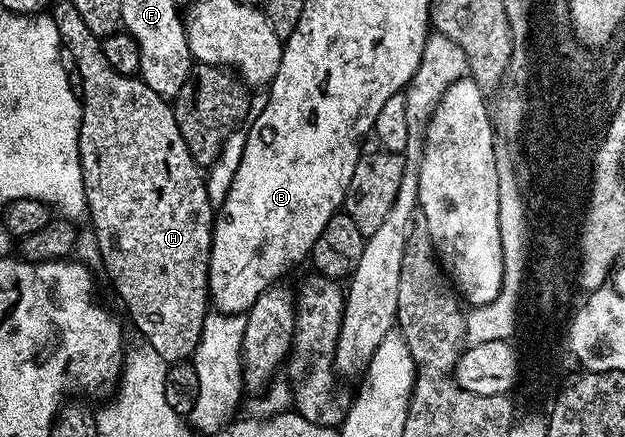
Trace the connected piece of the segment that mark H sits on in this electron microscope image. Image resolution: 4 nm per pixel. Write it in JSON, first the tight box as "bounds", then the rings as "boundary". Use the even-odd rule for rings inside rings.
{"bounds":[60,28,214,364],"boundary":[[[64,28],[64,29],[61,29],[61,32],[60,32],[60,40],[61,40],[61,43],[63,43],[63,45],[64,45],[64,46],[65,46],[65,47],[66,47],[66,54],[67,54],[67,57],[68,57],[68,58],[69,58],[69,59],[70,59],[70,62],[71,62],[71,65],[72,65],[72,66],[73,66],[73,67],[74,67],[74,70],[75,70],[75,66],[74,66],[74,65],[76,65],[76,70],[77,70],[77,72],[78,72],[78,73],[80,73],[80,82],[79,82],[79,78],[78,78],[78,97],[79,97],[79,99],[80,99],[80,101],[81,101],[81,103],[82,103],[82,105],[81,105],[81,107],[80,107],[80,135],[79,135],[79,136],[78,136],[78,152],[79,152],[79,153],[80,153],[80,163],[81,163],[81,164],[82,164],[82,180],[83,180],[83,181],[84,181],[84,195],[85,195],[85,196],[86,196],[86,200],[87,200],[87,201],[88,201],[88,209],[87,209],[87,211],[86,211],[86,214],[87,214],[87,217],[88,217],[88,218],[89,218],[89,219],[90,219],[90,218],[91,218],[91,217],[92,217],[92,230],[93,230],[93,232],[94,232],[94,233],[96,233],[96,246],[97,246],[97,248],[98,248],[98,249],[100,249],[100,258],[101,258],[101,260],[102,260],[102,261],[104,261],[104,270],[105,270],[105,272],[106,272],[106,273],[108,273],[108,278],[109,278],[109,280],[110,280],[110,281],[112,281],[112,286],[113,286],[113,288],[114,288],[114,289],[116,289],[116,294],[117,294],[117,296],[118,296],[118,297],[120,297],[120,298],[121,298],[121,300],[122,300],[122,301],[124,301],[124,306],[125,306],[125,308],[126,308],[126,309],[128,309],[128,314],[129,314],[129,316],[130,316],[130,317],[132,317],[132,322],[133,322],[133,324],[134,324],[134,325],[136,325],[136,327],[134,327],[134,330],[135,330],[135,333],[137,333],[137,334],[141,334],[141,336],[143,336],[143,337],[144,337],[144,338],[145,338],[145,339],[146,339],[146,340],[147,340],[147,341],[149,341],[149,342],[150,342],[150,344],[152,344],[152,345],[153,345],[153,346],[154,346],[154,352],[158,352],[158,356],[162,356],[162,360],[163,360],[163,361],[164,361],[164,362],[167,362],[167,363],[169,363],[169,364],[175,364],[175,363],[178,363],[178,362],[188,362],[188,361],[189,361],[189,359],[191,359],[191,357],[192,357],[192,355],[193,355],[193,354],[194,354],[194,352],[195,352],[195,348],[196,348],[196,347],[197,347],[197,346],[198,346],[198,342],[199,342],[199,337],[200,337],[200,336],[202,336],[202,326],[203,326],[203,320],[204,320],[204,318],[205,318],[205,317],[207,317],[207,315],[208,315],[208,314],[209,314],[209,313],[210,313],[210,295],[209,295],[209,292],[208,292],[208,258],[209,258],[209,256],[211,256],[211,255],[212,255],[212,227],[213,227],[213,225],[214,225],[214,207],[213,207],[213,206],[212,206],[212,204],[211,204],[211,202],[210,202],[210,196],[208,196],[208,195],[207,195],[207,184],[206,184],[206,182],[205,182],[205,175],[204,175],[204,174],[203,174],[203,173],[202,173],[202,167],[201,167],[201,166],[200,166],[200,165],[198,165],[198,163],[196,163],[196,161],[195,161],[195,160],[194,160],[194,156],[193,156],[193,155],[192,155],[192,153],[191,153],[191,152],[190,152],[190,148],[186,148],[186,140],[182,140],[182,132],[181,132],[181,131],[180,131],[180,129],[179,129],[179,128],[178,128],[178,120],[177,120],[177,119],[176,119],[176,111],[175,111],[175,109],[174,109],[174,106],[173,106],[173,103],[172,103],[172,102],[171,102],[171,101],[169,101],[169,99],[166,99],[166,98],[163,98],[163,96],[161,96],[161,94],[159,94],[159,93],[158,93],[158,92],[154,92],[154,88],[150,88],[150,87],[149,87],[149,86],[148,86],[148,85],[147,85],[147,84],[146,84],[146,83],[145,83],[145,82],[144,82],[144,79],[143,79],[143,78],[141,78],[141,77],[139,77],[139,76],[133,76],[133,75],[130,75],[130,74],[119,74],[119,72],[117,72],[117,71],[116,71],[116,70],[115,70],[115,69],[114,69],[114,68],[113,68],[113,67],[112,67],[112,66],[110,66],[110,65],[108,65],[108,61],[107,61],[107,60],[106,60],[106,56],[105,56],[105,55],[104,55],[104,48],[103,48],[103,45],[102,45],[102,42],[101,42],[101,39],[100,39],[100,38],[99,38],[99,37],[98,37],[98,35],[97,35],[97,34],[96,34],[96,33],[95,33],[95,32],[94,32],[94,31],[93,31],[93,30],[86,30],[86,29],[83,29],[83,28],[77,28],[77,30],[68,30],[68,28]]]}

